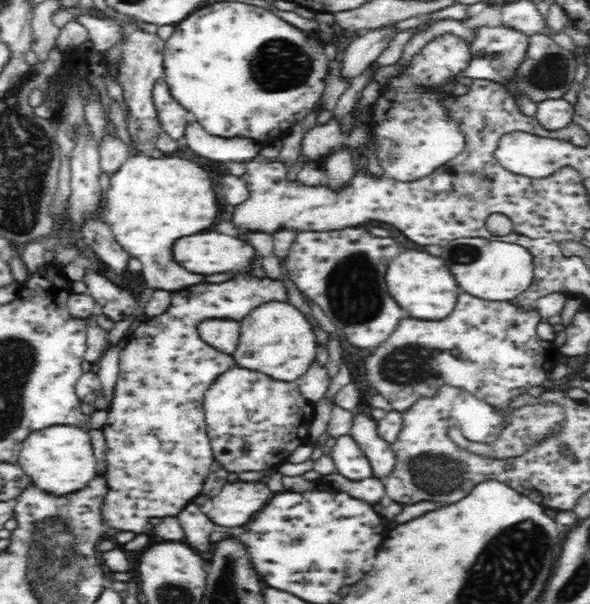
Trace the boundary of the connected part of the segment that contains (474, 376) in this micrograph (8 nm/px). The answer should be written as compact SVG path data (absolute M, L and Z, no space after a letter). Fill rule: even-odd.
M466 293L458 297L458 307L450 319L434 323L402 319L398 331L394 331L386 343L366 357L366 377L370 387L385 397L395 411L402 413L424 397L437 398L444 385L462 389L470 393L470 397L487 404L508 405L514 398L527 393L530 387L542 385L562 356L558 355L559 348L554 342L538 336L538 324L542 319L536 310L520 311L512 302L488 302Z

